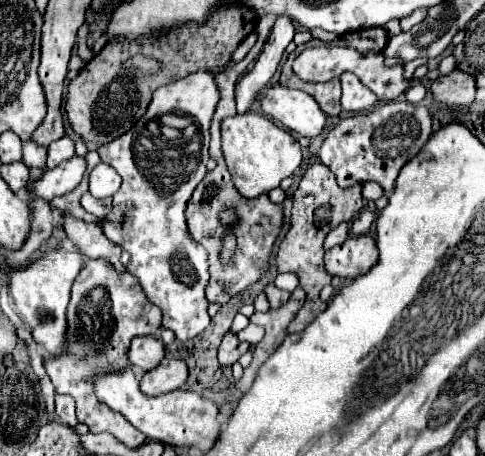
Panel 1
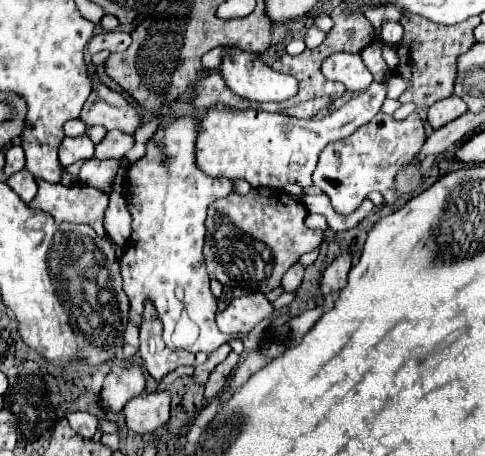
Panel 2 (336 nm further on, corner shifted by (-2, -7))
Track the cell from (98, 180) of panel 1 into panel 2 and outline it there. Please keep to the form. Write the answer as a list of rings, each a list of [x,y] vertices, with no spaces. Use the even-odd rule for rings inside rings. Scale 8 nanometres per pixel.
[[[90,158],[82,164],[78,178],[80,178],[82,184],[88,184],[88,186],[94,186],[94,188],[100,188],[100,190],[108,192],[118,168],[120,168],[118,160]]]

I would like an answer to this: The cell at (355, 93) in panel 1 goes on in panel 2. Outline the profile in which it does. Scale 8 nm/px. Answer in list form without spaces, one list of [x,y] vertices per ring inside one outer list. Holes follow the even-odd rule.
[[[334,52],[324,60],[322,72],[328,80],[342,82],[352,92],[362,92],[372,84],[372,74],[368,72],[366,64],[362,62],[360,54],[348,52]]]

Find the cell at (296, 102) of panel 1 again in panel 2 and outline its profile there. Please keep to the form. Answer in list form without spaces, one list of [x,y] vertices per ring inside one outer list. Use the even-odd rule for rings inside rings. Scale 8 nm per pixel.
[[[224,46],[224,56],[222,56],[222,64],[220,64],[220,74],[226,82],[226,86],[246,98],[246,100],[256,100],[256,102],[280,102],[280,100],[288,100],[298,92],[298,80],[294,76],[288,74],[280,74],[276,70],[272,70],[270,66],[266,66],[254,52],[242,50],[238,46]]]

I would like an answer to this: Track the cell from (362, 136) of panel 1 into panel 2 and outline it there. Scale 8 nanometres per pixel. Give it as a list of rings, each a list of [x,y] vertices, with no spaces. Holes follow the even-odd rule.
[[[378,112],[368,124],[364,124],[364,128],[358,128],[352,136],[348,136],[348,140],[338,140],[324,148],[316,172],[312,176],[314,184],[330,196],[334,210],[342,216],[352,214],[362,204],[362,200],[374,190],[378,190],[384,196],[386,204],[394,204],[394,178],[400,172],[400,168],[408,164],[412,156],[416,156],[424,140],[424,124],[416,112],[402,122],[394,120],[390,114]]]

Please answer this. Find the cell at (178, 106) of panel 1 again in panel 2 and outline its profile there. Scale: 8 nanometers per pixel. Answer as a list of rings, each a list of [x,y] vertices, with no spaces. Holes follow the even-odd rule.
[[[190,116],[178,118],[166,130],[158,130],[154,138],[148,140],[146,144],[146,156],[130,166],[128,170],[130,186],[126,186],[126,204],[132,214],[132,236],[130,236],[128,250],[120,260],[120,268],[122,268],[124,292],[130,298],[130,322],[140,324],[144,302],[152,300],[164,324],[164,342],[168,344],[168,348],[188,350],[192,354],[196,352],[210,354],[231,339],[240,341],[243,339],[242,336],[220,332],[214,322],[216,296],[210,292],[210,278],[202,254],[204,236],[206,236],[204,220],[206,220],[208,206],[214,200],[232,194],[234,184],[232,180],[212,180],[210,176],[204,176],[204,172],[196,168],[194,140],[196,140],[196,120]]]

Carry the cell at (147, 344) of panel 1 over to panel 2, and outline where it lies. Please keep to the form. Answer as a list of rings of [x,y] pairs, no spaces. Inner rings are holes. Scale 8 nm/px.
[[[126,366],[122,368],[120,376],[110,372],[104,380],[104,388],[100,392],[100,404],[106,410],[112,412],[122,412],[124,404],[144,392],[146,378],[140,370],[140,366]]]

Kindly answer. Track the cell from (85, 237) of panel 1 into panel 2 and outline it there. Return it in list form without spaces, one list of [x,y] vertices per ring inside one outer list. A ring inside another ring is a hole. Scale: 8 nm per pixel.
[[[38,180],[38,194],[28,204],[32,210],[44,210],[52,214],[56,222],[90,224],[98,236],[104,236],[104,210],[108,206],[108,194],[86,184],[50,184]]]

